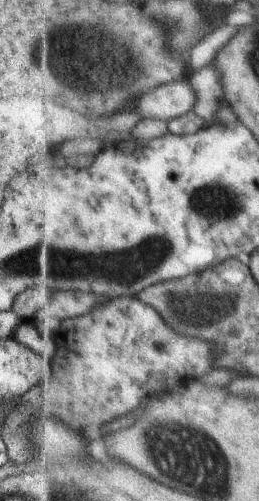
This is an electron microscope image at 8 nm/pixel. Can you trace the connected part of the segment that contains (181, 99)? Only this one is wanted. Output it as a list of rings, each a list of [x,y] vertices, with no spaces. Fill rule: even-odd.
[[[188,80],[170,82],[154,88],[138,100],[136,112],[142,118],[156,118],[168,123],[173,118],[188,114],[196,104],[196,92]]]

